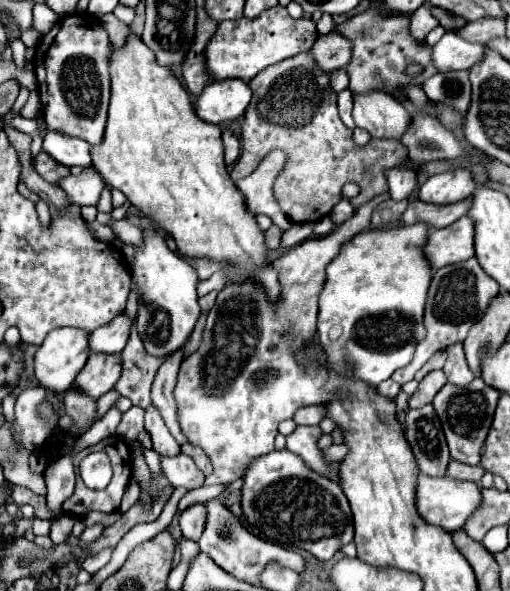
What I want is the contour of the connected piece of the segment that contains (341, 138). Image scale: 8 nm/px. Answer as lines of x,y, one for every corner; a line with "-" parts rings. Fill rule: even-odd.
301,52
289,60
281,60
265,68
249,82
249,88
253,90
253,98
241,126
241,156
233,164
231,178
239,180
249,176
265,158
265,154
281,148
289,156
289,160
285,170
275,180
275,198
281,210
293,222
319,222
321,218
325,218
341,200
341,188
345,182
359,184
361,192
351,198
351,204
359,208
361,204
387,190
385,170
401,166
407,160
407,148
399,140
371,140
367,146
357,146
353,142
353,132
339,118
337,94
329,88
329,74
317,68
317,62
309,56
309,52

